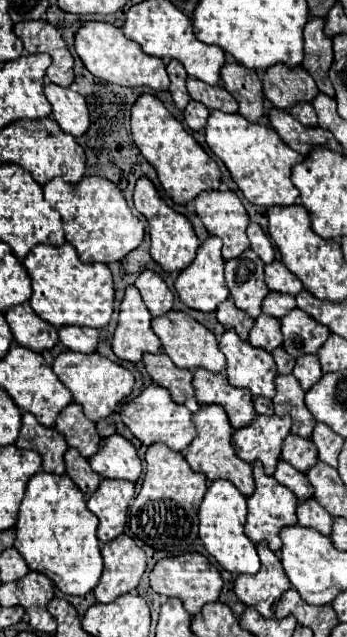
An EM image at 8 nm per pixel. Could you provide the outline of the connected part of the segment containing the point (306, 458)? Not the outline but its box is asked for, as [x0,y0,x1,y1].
[282,433,318,473]

